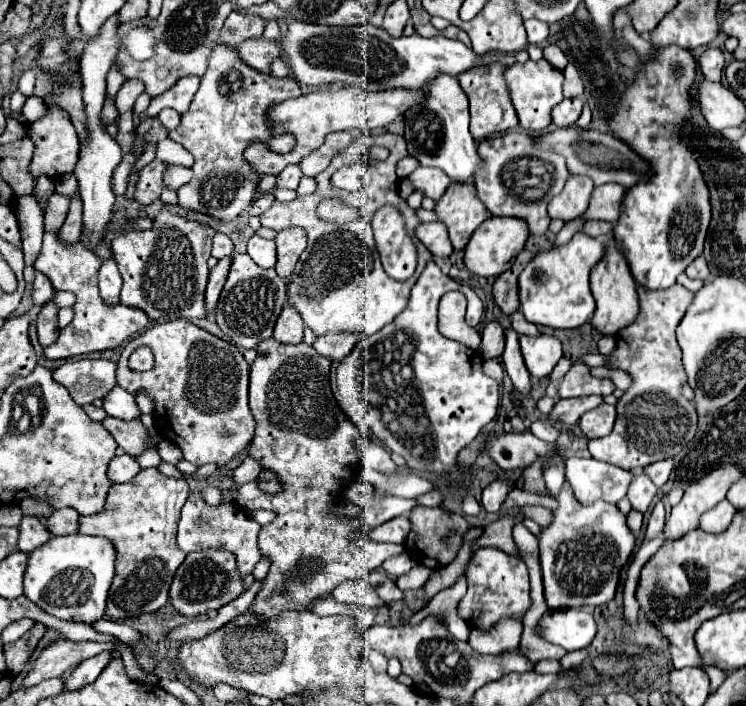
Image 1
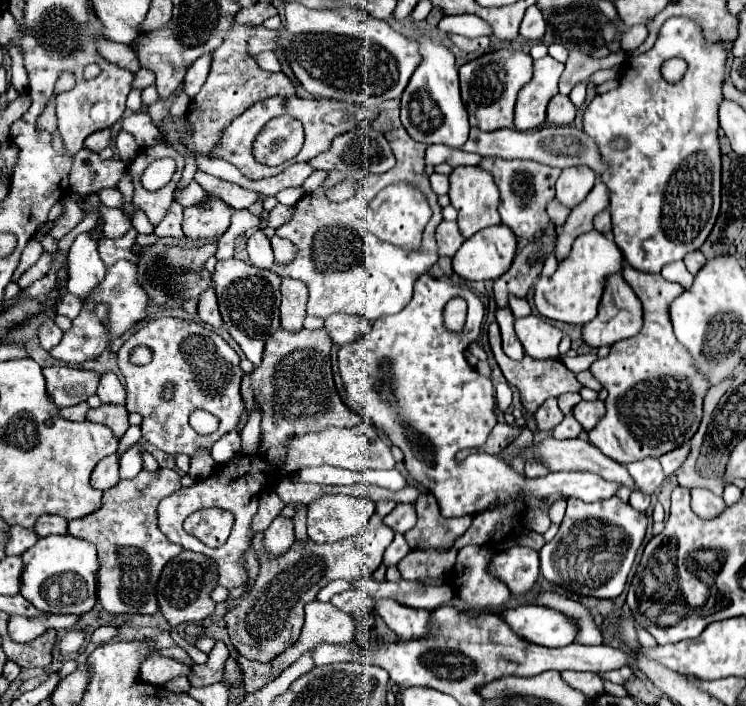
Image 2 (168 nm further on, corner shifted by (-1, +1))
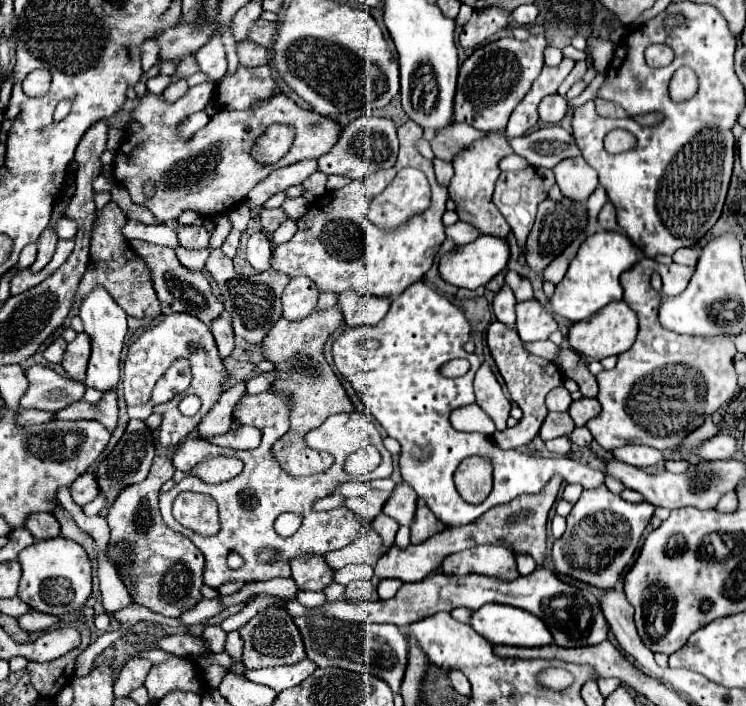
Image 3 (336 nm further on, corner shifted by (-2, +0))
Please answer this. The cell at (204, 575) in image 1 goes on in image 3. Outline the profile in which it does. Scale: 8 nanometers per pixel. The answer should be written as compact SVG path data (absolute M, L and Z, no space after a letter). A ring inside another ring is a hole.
M157 456L153 460L149 476L143 482L131 484L123 492L119 492L115 502L109 506L107 522L111 528L111 542L123 540L135 548L133 566L127 572L119 572L121 580L131 588L135 602L157 614L179 618L181 612L195 608L197 602L203 598L201 588L205 586L203 584L205 556L195 548L195 544L189 538L169 530L161 520L157 496L163 482L167 482L173 474L175 474L173 462L165 456Z

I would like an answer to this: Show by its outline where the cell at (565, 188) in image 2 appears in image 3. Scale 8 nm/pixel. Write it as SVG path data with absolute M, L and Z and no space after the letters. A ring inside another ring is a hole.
M581 156L563 160L553 168L553 172L561 188L561 194L569 200L587 202L587 198L593 194L593 190L599 184L597 172Z

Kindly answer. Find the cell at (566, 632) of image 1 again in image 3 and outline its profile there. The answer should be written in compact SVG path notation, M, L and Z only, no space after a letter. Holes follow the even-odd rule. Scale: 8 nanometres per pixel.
M485 604L475 610L471 628L491 644L529 648L553 644L553 636L541 618L505 604Z

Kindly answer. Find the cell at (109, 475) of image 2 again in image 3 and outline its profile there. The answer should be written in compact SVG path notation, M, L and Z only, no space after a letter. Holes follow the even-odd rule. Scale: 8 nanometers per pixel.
M87 472L83 476L79 476L79 480L75 480L75 484L71 484L71 496L79 506L89 504L97 494L99 494L99 484L95 478L95 472Z

